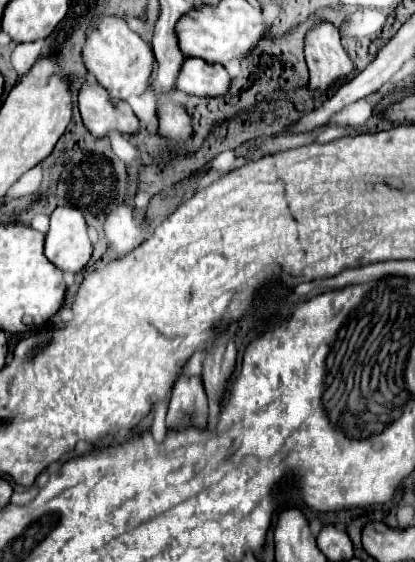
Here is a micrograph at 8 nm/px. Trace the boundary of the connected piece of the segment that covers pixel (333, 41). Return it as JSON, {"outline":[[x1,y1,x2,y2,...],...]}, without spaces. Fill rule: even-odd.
{"outline":[[316,22,304,38,304,54,310,70,310,90,328,90,334,80,352,72,352,60,340,44,340,32,330,22]]}

